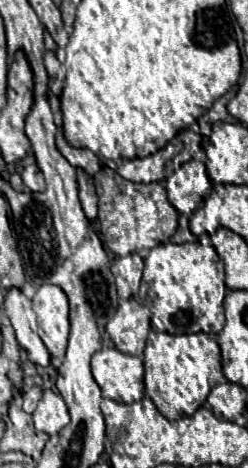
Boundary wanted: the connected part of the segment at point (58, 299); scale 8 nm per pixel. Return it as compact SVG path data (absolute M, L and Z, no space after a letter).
M41 285L33 297L33 311L37 313L39 337L55 359L65 357L69 339L69 303L67 295L57 285Z

